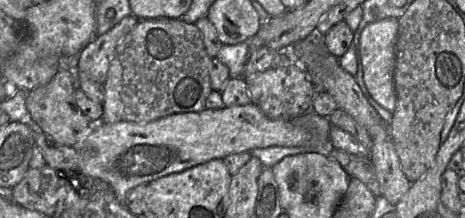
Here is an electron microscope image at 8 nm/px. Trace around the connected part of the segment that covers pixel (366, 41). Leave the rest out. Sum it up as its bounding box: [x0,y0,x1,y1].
[359,17,398,113]

